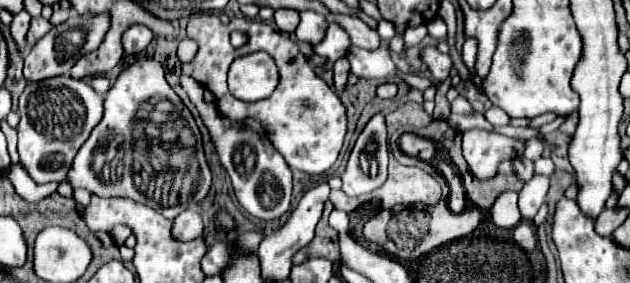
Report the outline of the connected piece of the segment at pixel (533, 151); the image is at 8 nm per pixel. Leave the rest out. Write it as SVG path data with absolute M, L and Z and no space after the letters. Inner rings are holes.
M533 137L524 147L524 157L536 161L541 158L544 146L538 137Z

